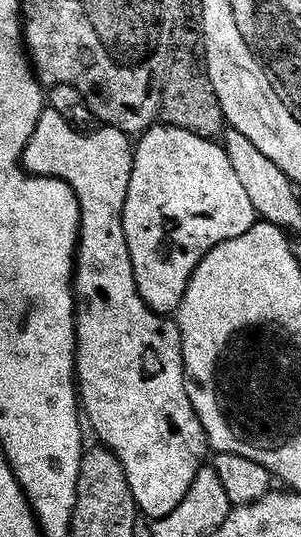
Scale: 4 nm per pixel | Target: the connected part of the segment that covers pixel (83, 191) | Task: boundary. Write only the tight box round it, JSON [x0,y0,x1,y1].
[22,107,209,519]

